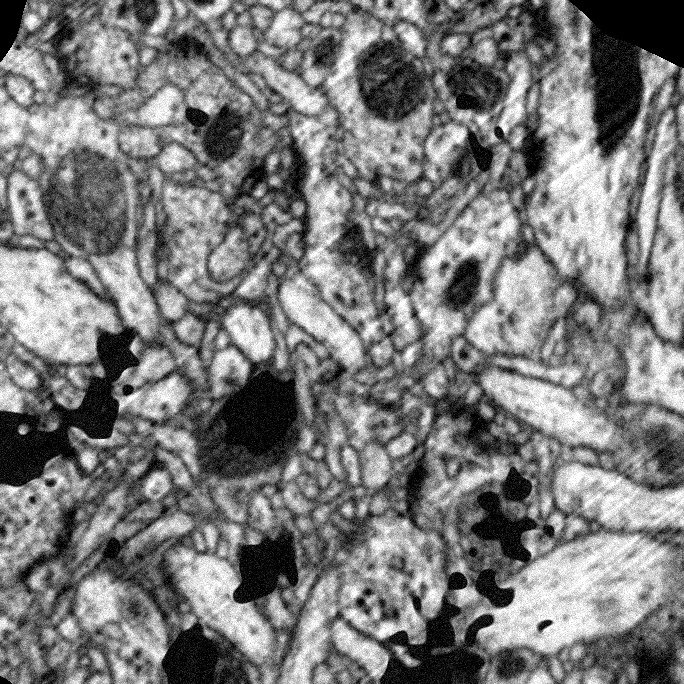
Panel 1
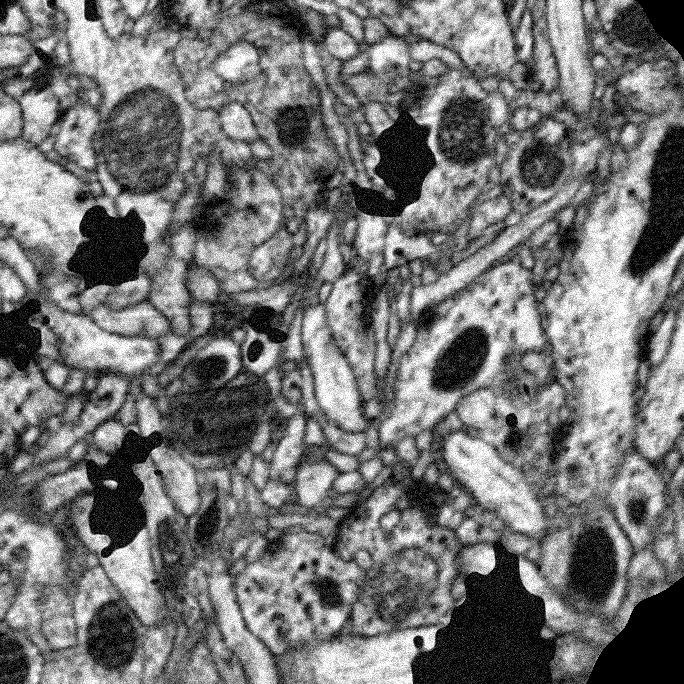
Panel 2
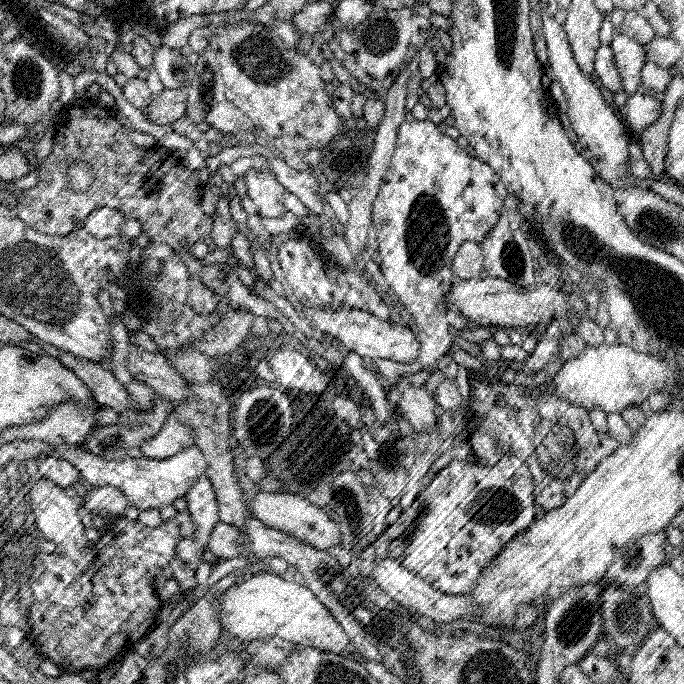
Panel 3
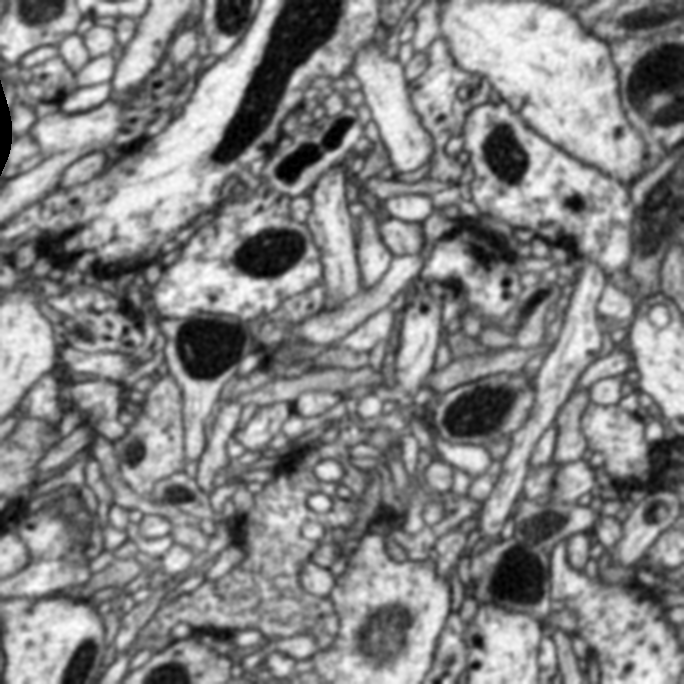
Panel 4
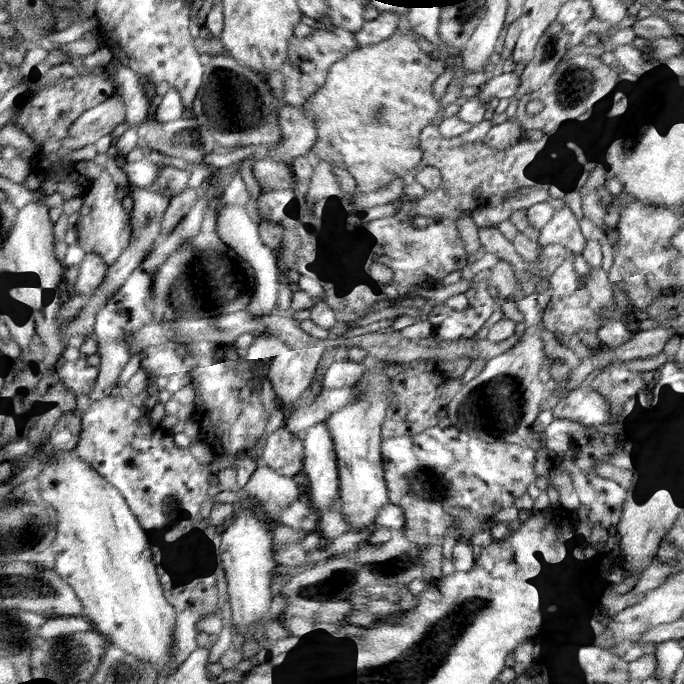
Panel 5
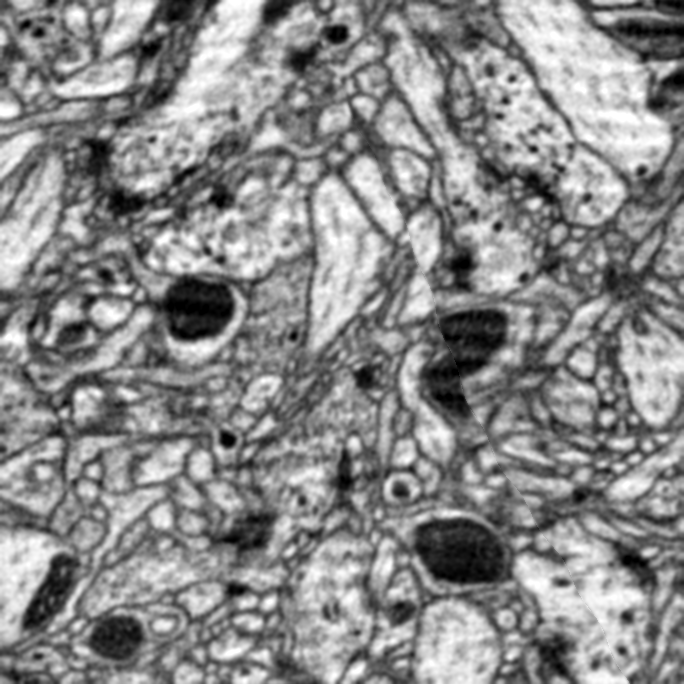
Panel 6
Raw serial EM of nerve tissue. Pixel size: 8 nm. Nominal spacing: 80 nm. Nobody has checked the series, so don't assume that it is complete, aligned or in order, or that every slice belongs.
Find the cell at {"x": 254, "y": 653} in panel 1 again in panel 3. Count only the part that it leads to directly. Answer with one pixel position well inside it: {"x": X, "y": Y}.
{"x": 263, "y": 605}

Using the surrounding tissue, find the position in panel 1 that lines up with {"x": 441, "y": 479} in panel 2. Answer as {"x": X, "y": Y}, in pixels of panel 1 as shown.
{"x": 481, "y": 412}

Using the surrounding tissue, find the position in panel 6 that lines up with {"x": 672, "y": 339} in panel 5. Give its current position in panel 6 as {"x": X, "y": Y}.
{"x": 21, "y": 393}

